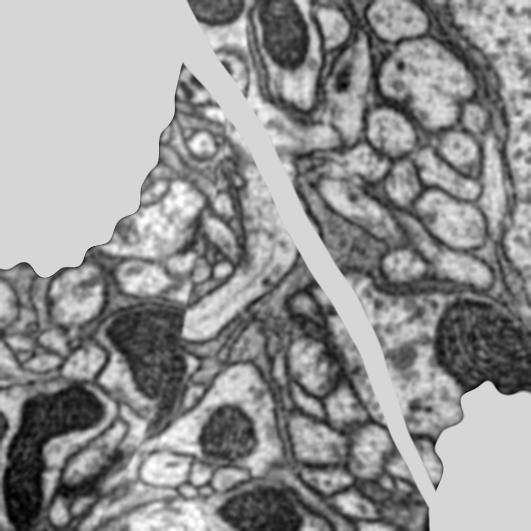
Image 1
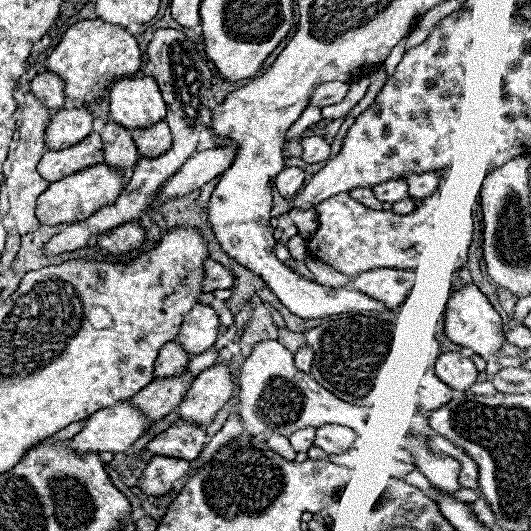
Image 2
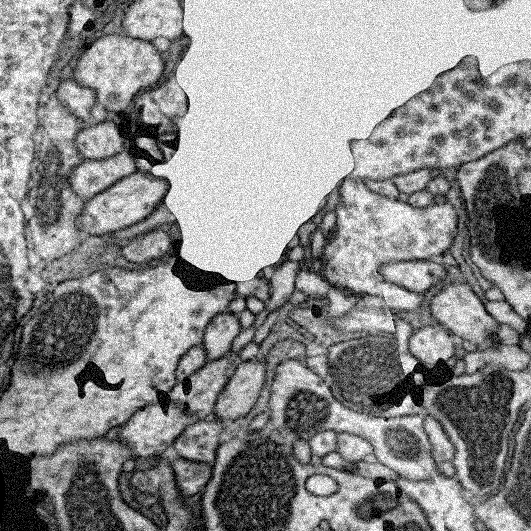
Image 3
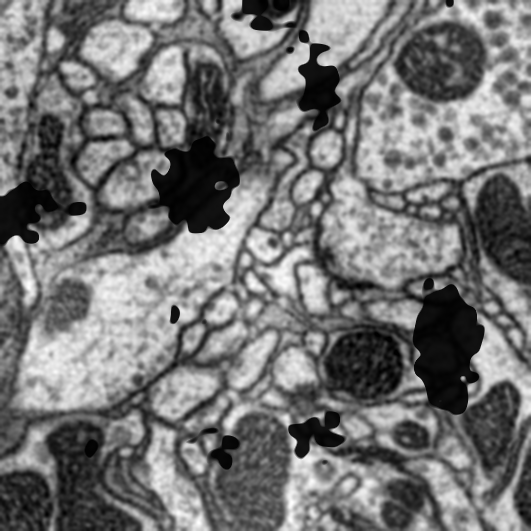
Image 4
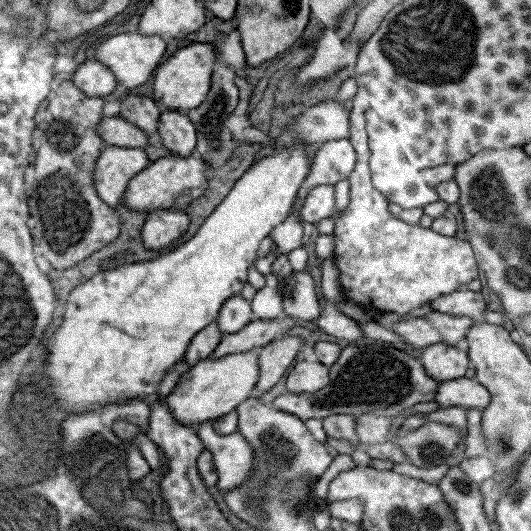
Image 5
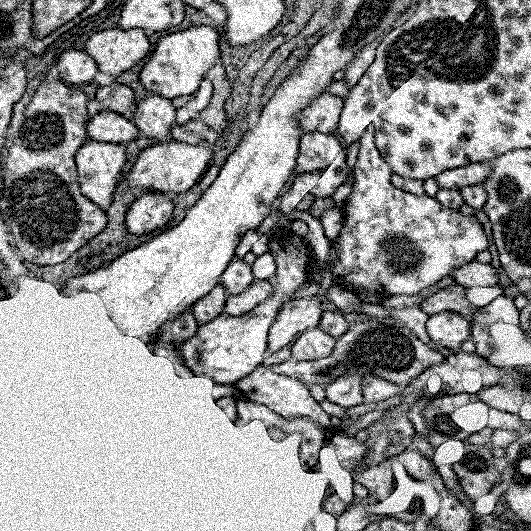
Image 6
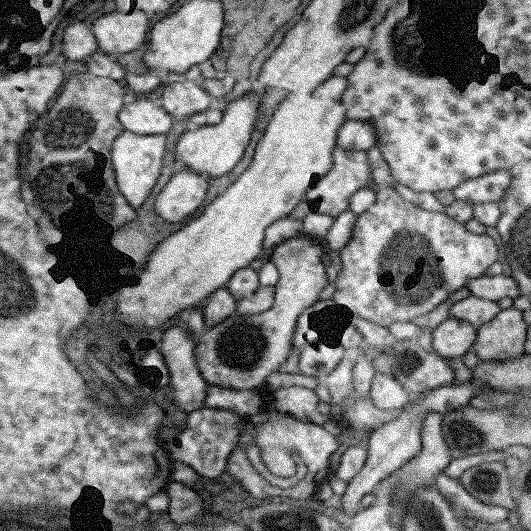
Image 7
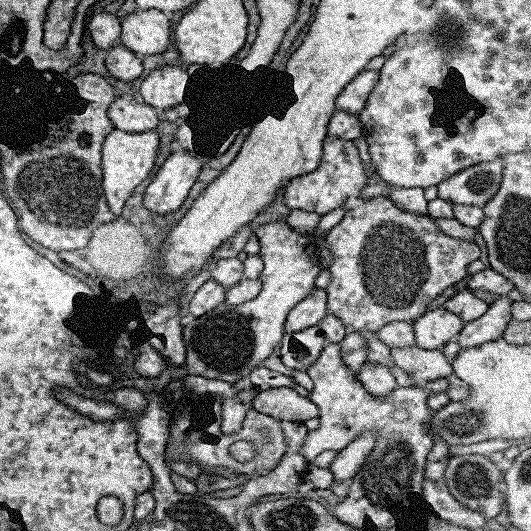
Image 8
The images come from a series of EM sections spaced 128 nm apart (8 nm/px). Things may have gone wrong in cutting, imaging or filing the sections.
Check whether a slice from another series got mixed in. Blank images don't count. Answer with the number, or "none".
none

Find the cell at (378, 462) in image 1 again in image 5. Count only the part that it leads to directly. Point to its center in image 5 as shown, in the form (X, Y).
(257, 334)

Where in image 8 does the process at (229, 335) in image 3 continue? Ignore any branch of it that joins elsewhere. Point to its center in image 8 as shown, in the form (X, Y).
(231, 271)

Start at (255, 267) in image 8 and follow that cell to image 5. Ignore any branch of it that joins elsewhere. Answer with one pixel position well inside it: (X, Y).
(267, 305)

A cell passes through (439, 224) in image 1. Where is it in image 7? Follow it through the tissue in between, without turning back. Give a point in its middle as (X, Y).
(215, 150)

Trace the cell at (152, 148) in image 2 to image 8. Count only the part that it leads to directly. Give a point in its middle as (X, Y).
(169, 86)

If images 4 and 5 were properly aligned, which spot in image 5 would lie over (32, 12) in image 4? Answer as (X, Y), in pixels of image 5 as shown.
(41, 27)

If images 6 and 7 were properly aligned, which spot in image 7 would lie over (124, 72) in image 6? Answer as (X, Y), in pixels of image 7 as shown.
(118, 57)

